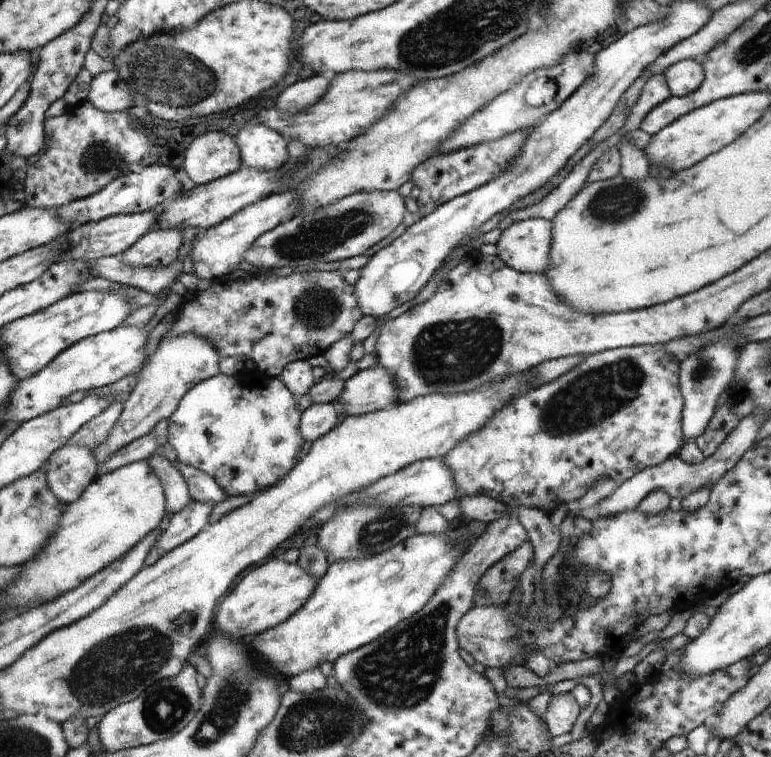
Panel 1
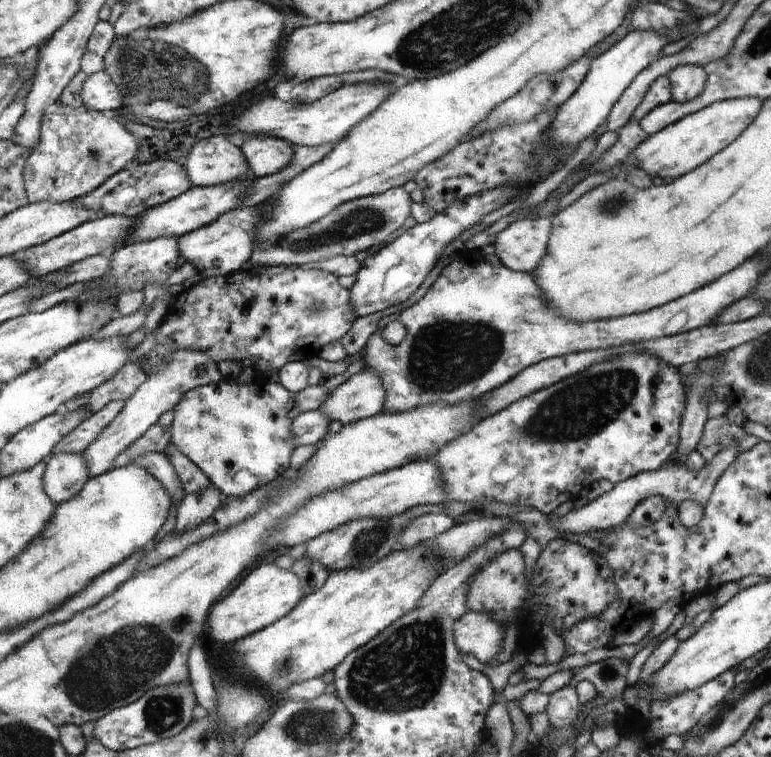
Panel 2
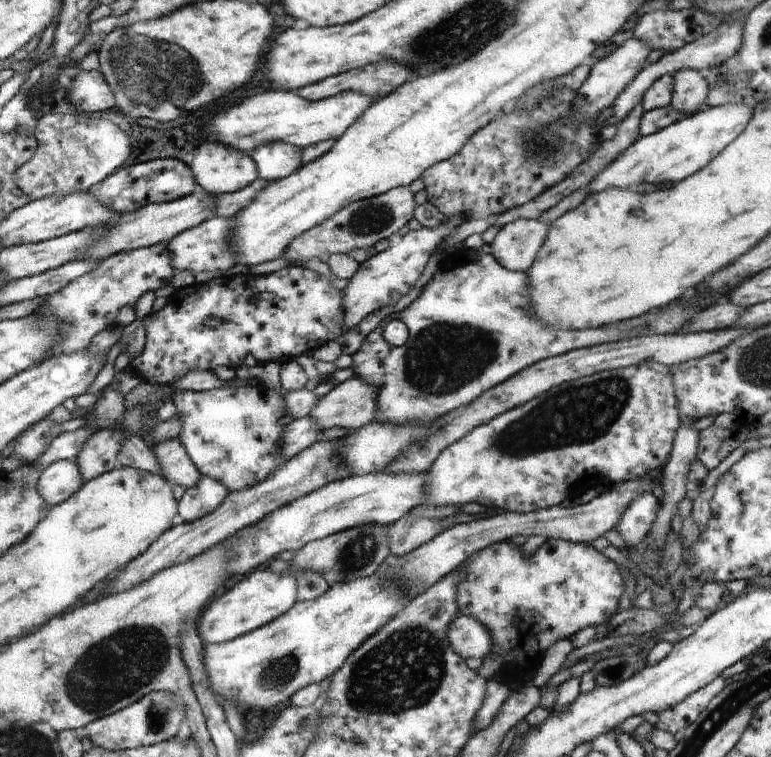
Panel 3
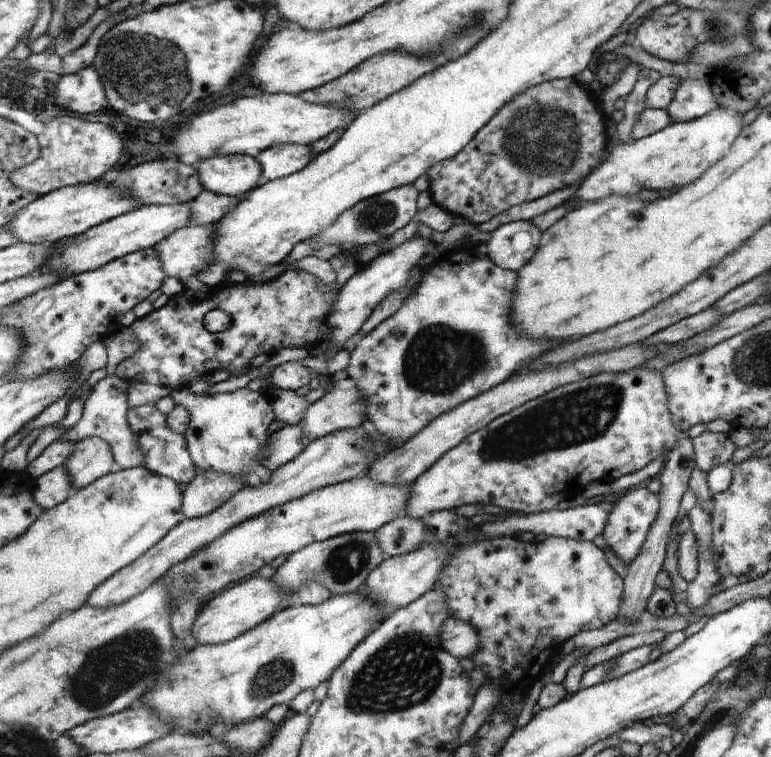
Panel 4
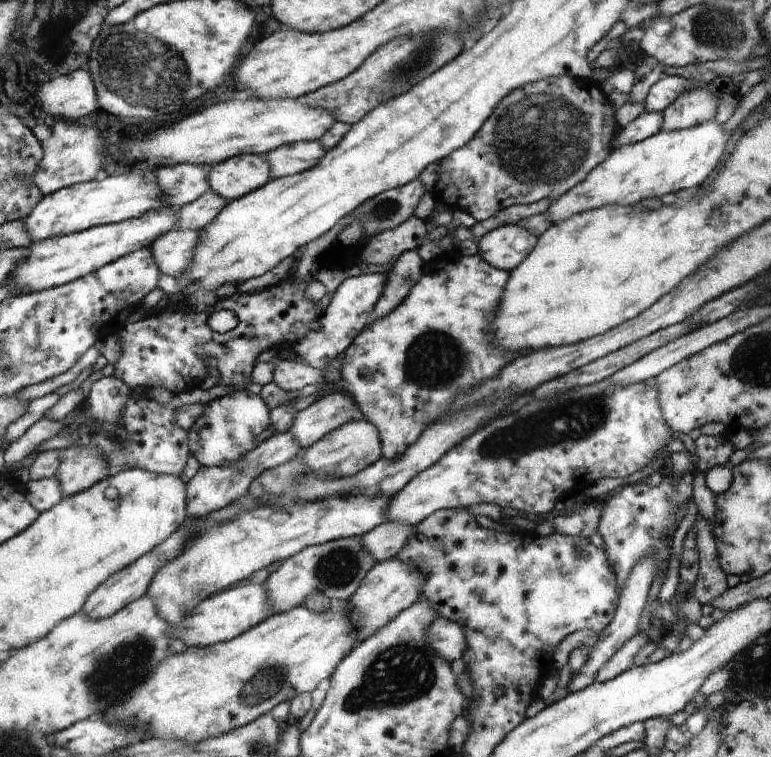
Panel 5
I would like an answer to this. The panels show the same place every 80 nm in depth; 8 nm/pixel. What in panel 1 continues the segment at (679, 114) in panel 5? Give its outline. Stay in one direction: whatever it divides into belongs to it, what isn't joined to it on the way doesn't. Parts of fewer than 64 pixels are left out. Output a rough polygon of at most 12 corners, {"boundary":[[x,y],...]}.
{"boundary":[[682,59],[664,72],[671,96],[694,92],[705,74],[701,60]]}

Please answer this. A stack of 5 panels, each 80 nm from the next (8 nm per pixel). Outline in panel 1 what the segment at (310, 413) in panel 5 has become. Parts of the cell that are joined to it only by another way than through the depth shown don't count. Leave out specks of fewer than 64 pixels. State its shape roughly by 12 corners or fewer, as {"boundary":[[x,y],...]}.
{"boundary":[[377,364],[345,380],[332,404],[362,416],[398,401],[393,376]]}

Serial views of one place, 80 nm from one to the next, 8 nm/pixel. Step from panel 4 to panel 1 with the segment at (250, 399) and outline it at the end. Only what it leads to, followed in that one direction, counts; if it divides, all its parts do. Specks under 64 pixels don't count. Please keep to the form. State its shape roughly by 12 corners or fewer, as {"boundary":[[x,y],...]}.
{"boundary":[[266,374],[184,393],[168,453],[252,496],[299,459],[300,410]]}

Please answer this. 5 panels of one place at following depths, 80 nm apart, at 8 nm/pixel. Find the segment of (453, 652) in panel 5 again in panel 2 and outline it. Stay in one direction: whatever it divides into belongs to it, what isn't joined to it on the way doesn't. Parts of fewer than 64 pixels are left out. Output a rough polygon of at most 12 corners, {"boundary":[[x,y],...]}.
{"boundary":[[466,611],[454,624],[462,655],[487,665],[504,629],[489,613]]}

